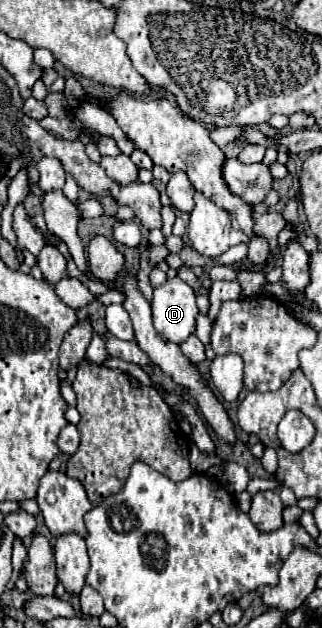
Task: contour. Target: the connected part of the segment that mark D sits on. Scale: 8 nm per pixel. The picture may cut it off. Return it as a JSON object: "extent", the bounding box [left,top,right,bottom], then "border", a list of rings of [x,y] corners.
{"extent":[152,277,198,345],"border":[[[178,277],[156,287],[152,299],[152,317],[156,331],[164,339],[176,345],[184,343],[196,331],[198,319],[196,295],[192,287]]]}

